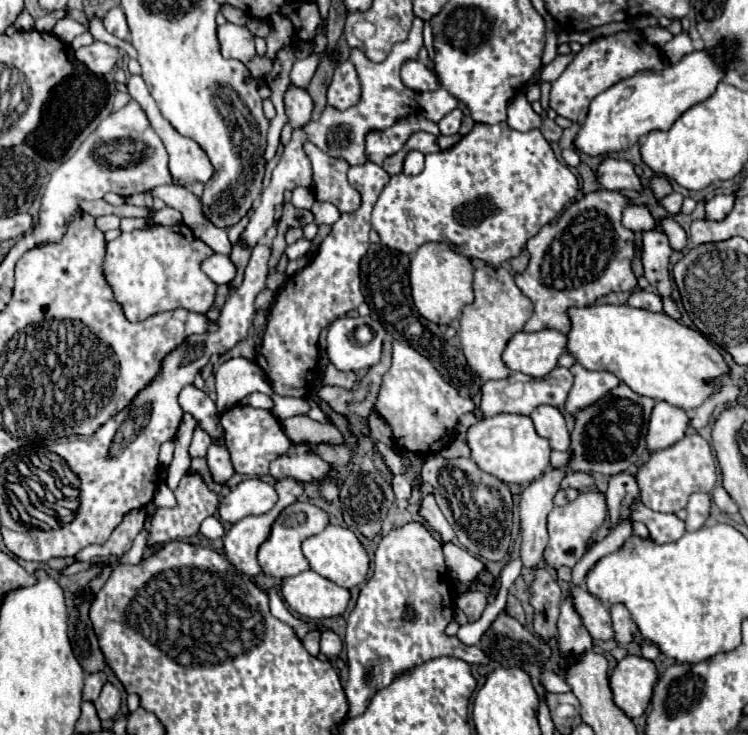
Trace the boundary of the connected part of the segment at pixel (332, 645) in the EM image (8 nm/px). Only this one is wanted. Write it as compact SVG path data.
M327 630L321 634L321 652L325 656L337 656L341 652L341 646L343 646L341 638L335 632Z

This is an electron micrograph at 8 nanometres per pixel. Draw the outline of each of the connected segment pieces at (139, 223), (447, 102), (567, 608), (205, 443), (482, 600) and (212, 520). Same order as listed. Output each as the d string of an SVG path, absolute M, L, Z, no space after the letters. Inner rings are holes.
M123 218L121 220L121 230L123 232L131 232L131 230L137 230L137 228L147 228L151 224L153 222L147 220L147 218Z
M439 88L433 92L421 92L417 94L417 102L421 106L421 112L433 122L439 122L447 112L459 106L459 100L451 96L445 88Z
M569 598L563 600L561 604L561 616L557 622L557 630L559 630L561 656L579 656L585 650L591 650L593 638L587 632L587 628L583 628L583 622L579 614L575 612L575 606L571 604Z
M197 424L191 446L189 446L191 458L205 458L209 446L211 446L211 436L207 436L207 432L203 432L203 428L199 428L199 424Z
M469 588L469 590L465 590L457 598L457 606L465 612L465 616L469 618L469 622L473 622L485 610L485 606L487 606L487 594L481 592L481 590L477 590L477 588Z
M211 516L202 522L200 526L200 533L208 539L214 540L222 538L225 534L225 529L219 519Z

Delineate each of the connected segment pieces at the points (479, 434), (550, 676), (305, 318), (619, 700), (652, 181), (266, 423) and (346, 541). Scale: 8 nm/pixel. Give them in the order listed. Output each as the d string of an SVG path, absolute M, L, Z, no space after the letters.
M497 414L491 418L483 418L481 422L477 422L475 426L469 428L467 444L471 448L471 456L473 456L475 464L483 472L503 480L505 484L533 482L533 480L541 478L543 472L549 468L549 454L551 454L549 440L541 438L535 432L529 416Z
M553 670L551 672L543 672L541 680L545 682L545 688L549 692L569 692L571 690L571 686L565 682L565 678L559 676L559 674L555 674Z
M373 162L349 168L349 184L361 194L361 206L355 212L341 214L341 218L333 224L331 234L321 242L315 258L301 272L287 278L287 284L279 290L275 304L269 310L261 352L257 356L257 364L265 370L275 394L289 398L309 396L311 382L315 380L319 368L317 342L321 330L327 328L335 318L357 310L363 302L359 260L369 248L371 210L389 178L391 176Z
M627 654L615 666L609 682L615 696L615 704L629 718L637 718L645 714L651 702L651 692L657 684L657 668L651 660L643 656Z
M651 176L649 178L649 188L651 188L651 194L657 202L661 202L665 196L669 196L673 192L671 182L665 176Z
M233 406L221 414L221 426L225 432L227 450L237 474L243 476L263 476L269 470L269 464L285 454L291 448L291 440L285 436L281 422L269 412L251 406Z
M329 524L321 534L315 534L311 538L307 538L303 542L303 554L309 560L311 570L315 570L317 574L329 578L331 582L335 582L337 586L343 586L343 588L359 586L361 582L365 582L367 572L369 572L369 554L367 554L367 550L359 542L357 534L351 532L349 528L343 528L343 526Z

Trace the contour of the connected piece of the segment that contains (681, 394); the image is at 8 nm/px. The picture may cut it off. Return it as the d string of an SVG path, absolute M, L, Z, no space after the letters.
M631 306L571 308L571 332L567 350L587 370L613 372L623 384L641 396L663 400L683 410L693 410L705 398L721 390L723 378L731 376L721 352L697 330L667 314L655 314Z

